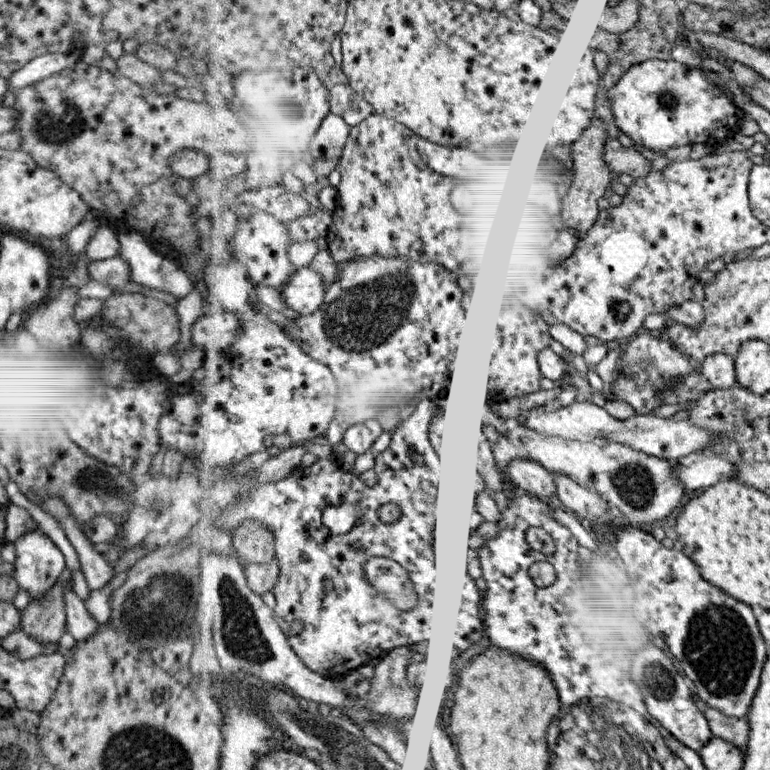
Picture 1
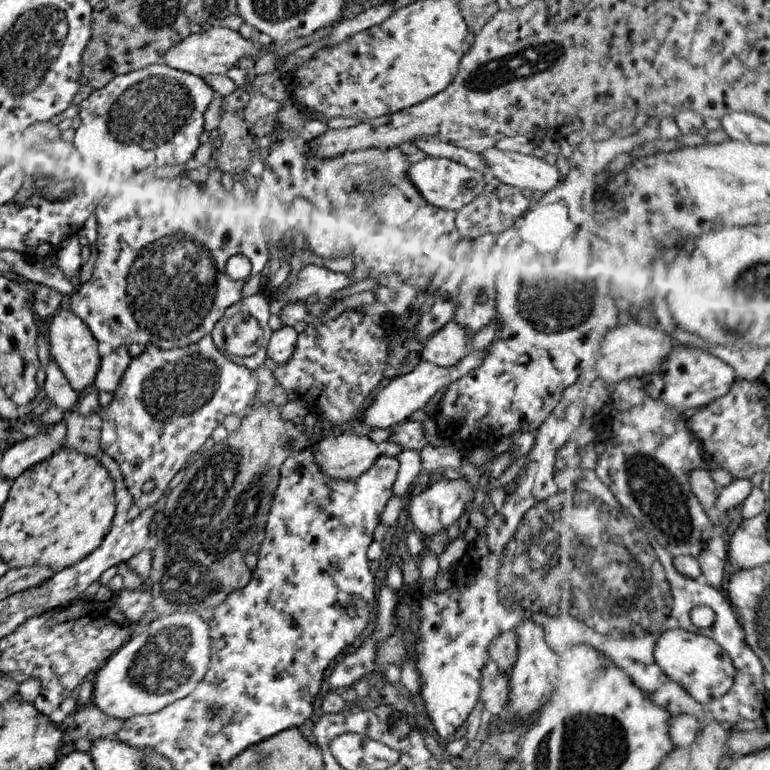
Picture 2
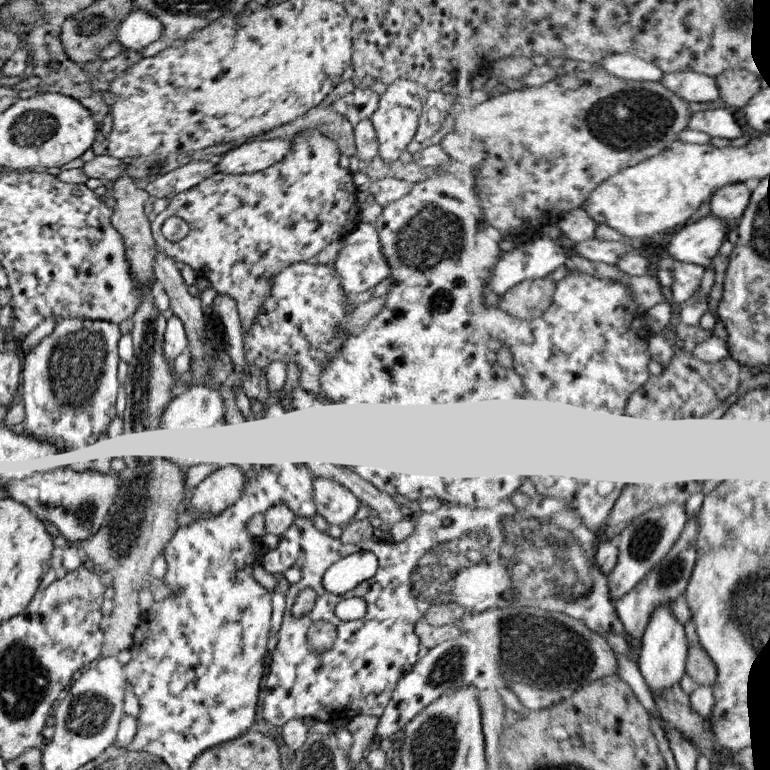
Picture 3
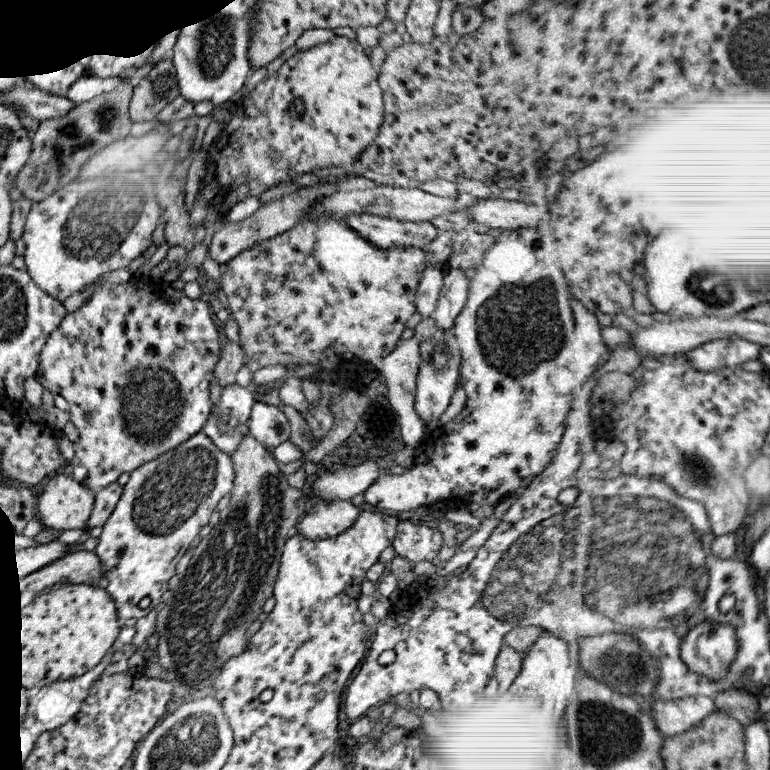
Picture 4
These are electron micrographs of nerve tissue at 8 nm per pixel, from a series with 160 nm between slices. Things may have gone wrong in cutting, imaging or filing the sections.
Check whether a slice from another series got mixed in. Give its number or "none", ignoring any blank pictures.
none

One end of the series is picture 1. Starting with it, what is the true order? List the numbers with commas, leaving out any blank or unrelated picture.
1, 3, 4, 2

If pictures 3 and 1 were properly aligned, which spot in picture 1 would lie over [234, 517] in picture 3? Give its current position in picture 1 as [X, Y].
[500, 483]

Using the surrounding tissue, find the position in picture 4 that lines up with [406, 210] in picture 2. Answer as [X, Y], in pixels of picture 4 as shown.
[373, 261]

